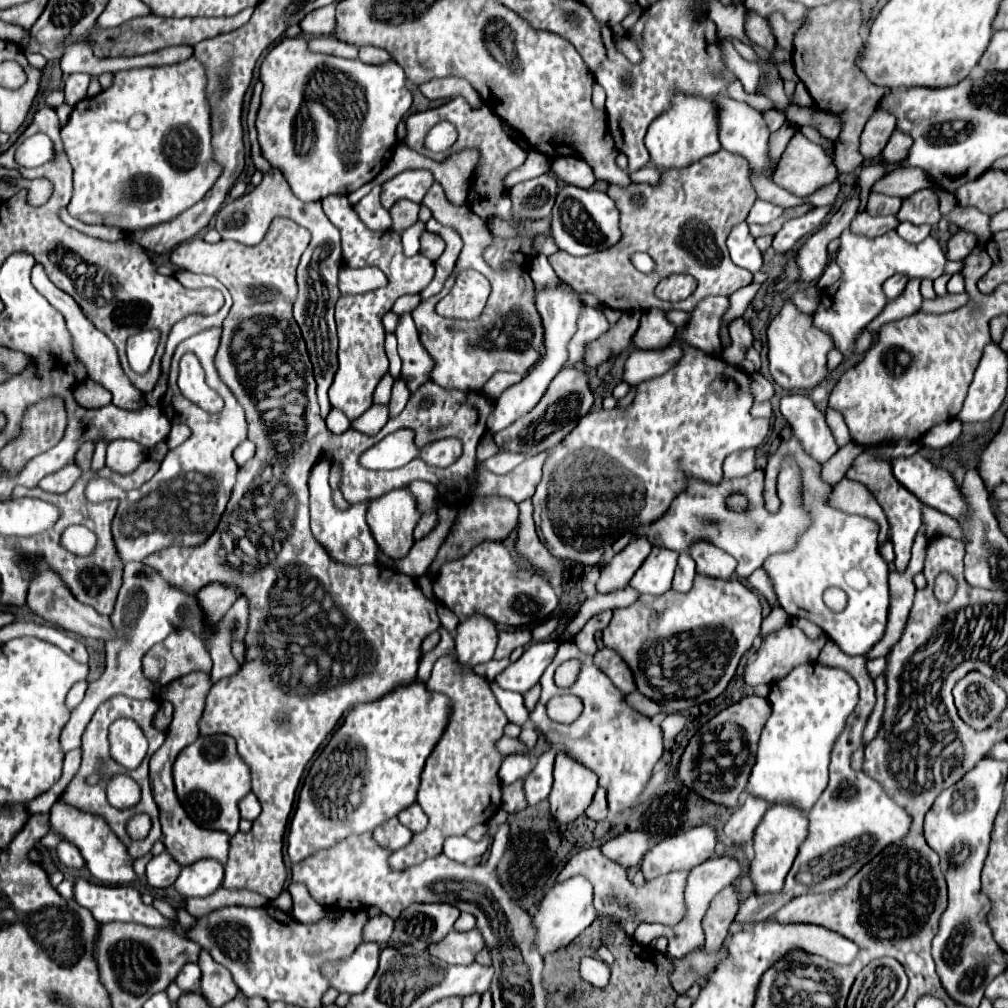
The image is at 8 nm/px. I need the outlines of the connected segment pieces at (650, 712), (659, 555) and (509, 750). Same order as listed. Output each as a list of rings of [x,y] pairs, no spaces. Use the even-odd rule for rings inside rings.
[[[630,693],[630,695],[626,695],[624,697],[624,701],[632,707],[632,709],[636,709],[638,713],[642,713],[642,715],[648,715],[648,717],[654,717],[654,715],[658,715],[658,713],[662,713],[662,709],[654,703],[654,701],[648,701],[648,697],[644,697],[644,695],[640,695],[640,693]]]
[[[652,547],[652,553],[632,577],[630,587],[636,589],[640,595],[664,595],[666,591],[672,589],[676,559],[678,559],[676,551]]]
[[[503,736],[500,741],[498,741],[497,749],[504,756],[510,754],[522,754],[527,750],[526,746],[519,741],[518,738],[510,738],[507,736]]]

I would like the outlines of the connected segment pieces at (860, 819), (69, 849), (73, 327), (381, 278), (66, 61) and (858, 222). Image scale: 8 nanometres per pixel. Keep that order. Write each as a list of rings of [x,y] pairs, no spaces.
[[[828,641],[824,649],[820,651],[817,662],[828,667],[844,667],[846,671],[852,671],[856,677],[856,683],[860,685],[860,701],[858,709],[854,709],[854,715],[848,717],[848,725],[844,733],[840,735],[840,741],[834,745],[832,761],[830,761],[830,783],[818,803],[810,809],[810,827],[808,827],[808,839],[802,843],[798,857],[786,877],[786,883],[780,893],[762,893],[762,895],[750,895],[744,899],[740,913],[736,915],[736,921],[760,921],[768,919],[776,913],[776,909],[784,907],[792,897],[804,895],[804,893],[824,893],[842,887],[850,877],[854,877],[872,857],[876,857],[886,845],[898,841],[898,837],[906,837],[912,825],[912,817],[902,809],[896,801],[892,801],[880,785],[870,779],[864,771],[854,771],[850,767],[850,757],[856,749],[864,747],[862,733],[868,723],[870,713],[874,711],[876,703],[876,689],[874,681],[866,669],[868,659],[866,657],[850,657],[842,653],[834,641]]]
[[[60,841],[60,845],[56,847],[56,855],[64,867],[70,867],[70,869],[82,869],[84,867],[84,859],[82,859],[80,851],[68,841]]]
[[[36,263],[34,269],[32,269],[32,285],[38,289],[38,293],[42,293],[42,295],[64,315],[66,327],[68,327],[68,331],[70,331],[70,335],[72,335],[72,349],[74,349],[74,353],[76,353],[76,359],[88,367],[88,369],[86,369],[88,377],[90,377],[92,381],[104,385],[104,387],[112,393],[112,403],[116,403],[118,407],[124,407],[124,409],[138,409],[138,407],[142,407],[142,405],[144,405],[144,397],[140,397],[140,393],[136,393],[136,389],[132,389],[130,381],[124,377],[122,367],[120,367],[120,363],[118,363],[116,347],[110,343],[110,339],[108,339],[102,331],[98,331],[98,329],[88,321],[88,317],[84,317],[84,313],[82,313],[82,309],[78,307],[78,303],[76,303],[70,295],[66,295],[64,291],[60,291],[60,289],[48,279],[48,275],[46,275],[46,271],[44,271],[44,267],[42,267],[40,263]]]
[[[342,267],[340,269],[338,287],[342,295],[362,295],[384,285],[388,285],[388,279],[378,267],[364,267],[364,269]]]
[[[78,39],[76,43],[68,45],[62,59],[60,59],[60,67],[64,75],[70,73],[92,73],[92,77],[98,77],[104,71],[120,71],[120,69],[132,69],[138,67],[138,59],[128,59],[128,65],[116,65],[118,59],[96,59],[90,47],[90,41]]]
[[[866,211],[858,213],[854,219],[852,219],[852,233],[860,233],[860,235],[866,235],[866,237],[878,237],[878,235],[884,235],[888,231],[894,231],[898,227],[898,219],[896,215],[868,215]]]

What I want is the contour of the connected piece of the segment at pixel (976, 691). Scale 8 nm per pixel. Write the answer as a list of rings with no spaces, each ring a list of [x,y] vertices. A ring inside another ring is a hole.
[[[978,671],[968,673],[954,687],[960,717],[974,729],[986,729],[1006,705],[1006,693]]]

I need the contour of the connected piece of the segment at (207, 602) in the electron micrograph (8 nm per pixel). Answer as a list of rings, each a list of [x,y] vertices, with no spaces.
[[[210,583],[198,591],[198,597],[204,605],[204,611],[208,613],[210,623],[218,623],[230,609],[230,605],[240,597],[240,591],[224,583]]]

